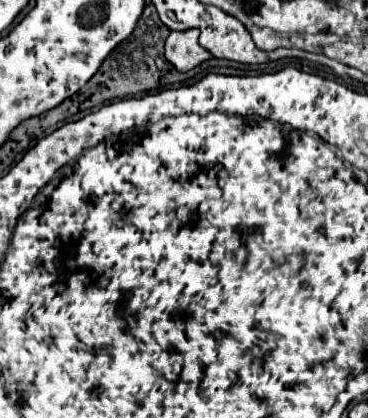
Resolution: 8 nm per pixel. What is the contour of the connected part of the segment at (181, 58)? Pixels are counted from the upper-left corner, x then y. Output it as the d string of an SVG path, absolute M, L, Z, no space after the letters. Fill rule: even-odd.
M199 29L187 31L171 31L165 41L165 57L173 63L179 71L189 71L197 67L201 61L211 59L211 53L197 43Z

